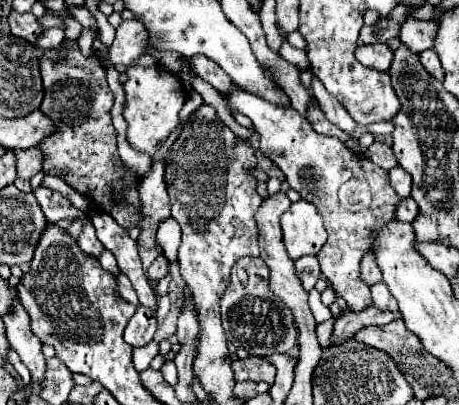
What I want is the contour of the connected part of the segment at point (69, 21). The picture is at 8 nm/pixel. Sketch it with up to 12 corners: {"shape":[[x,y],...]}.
{"shape":[[58,16],[64,22],[68,40],[76,40],[82,32],[82,24],[72,16]]}

